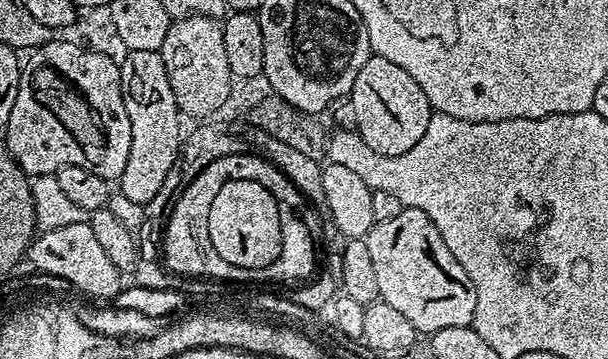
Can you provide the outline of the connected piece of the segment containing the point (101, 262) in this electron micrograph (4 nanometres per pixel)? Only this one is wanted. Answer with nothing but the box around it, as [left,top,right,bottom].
[34,222,124,301]

